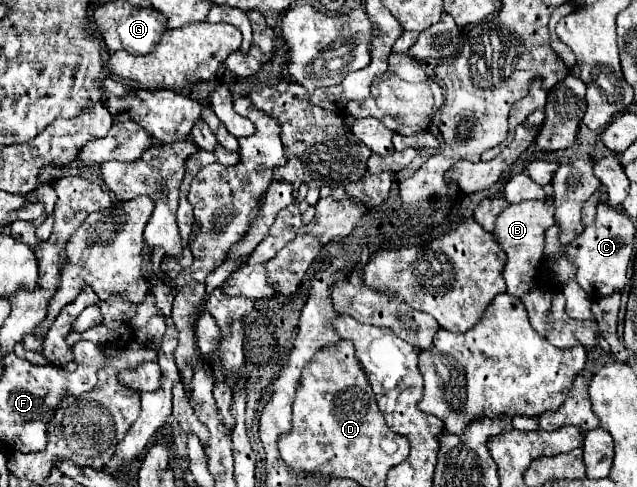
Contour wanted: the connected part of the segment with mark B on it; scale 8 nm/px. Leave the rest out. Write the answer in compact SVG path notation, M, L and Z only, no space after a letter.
M536 200L510 204L496 218L496 230L492 234L508 256L504 272L502 272L506 286L508 286L508 294L522 298L522 294L528 294L530 290L538 288L538 266L544 256L544 232L552 224L554 224L552 202L536 202Z

